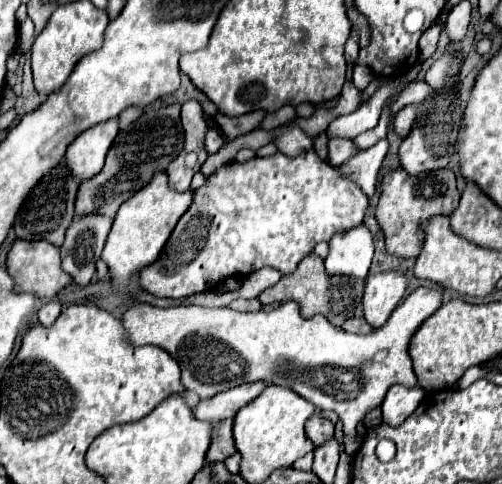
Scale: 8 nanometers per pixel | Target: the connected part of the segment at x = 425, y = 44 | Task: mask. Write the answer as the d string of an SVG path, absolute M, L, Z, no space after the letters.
M434 22L434 24L422 34L422 38L420 38L420 58L422 58L422 60L426 60L426 58L430 58L430 56L434 54L436 42L438 42L438 38L440 38L440 32L442 32L442 24L440 24L440 22Z

